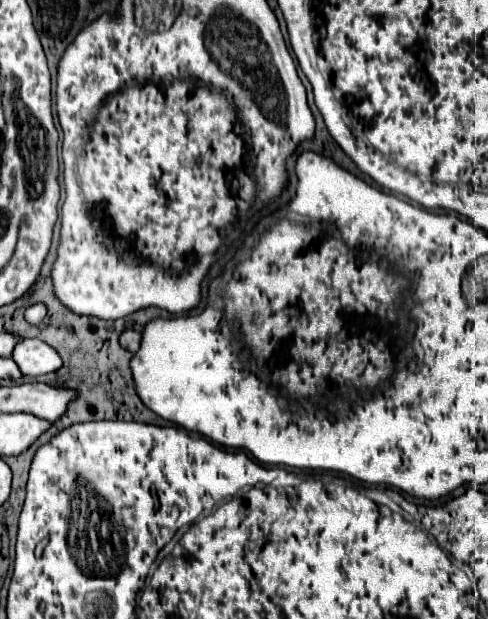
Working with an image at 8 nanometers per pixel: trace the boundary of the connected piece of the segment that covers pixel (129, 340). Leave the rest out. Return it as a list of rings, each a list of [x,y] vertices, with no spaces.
[[[124,330],[120,334],[120,346],[126,348],[128,352],[136,352],[140,346],[140,332],[136,330]]]

